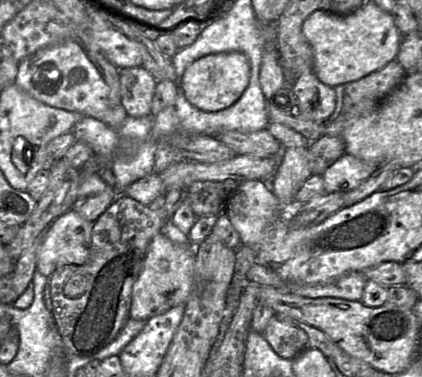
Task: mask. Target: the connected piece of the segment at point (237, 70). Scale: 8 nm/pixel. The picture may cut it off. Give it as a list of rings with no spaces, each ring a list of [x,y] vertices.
[[[224,52],[206,55],[191,63],[181,77],[180,88],[193,106],[214,112],[231,106],[245,90],[248,80],[248,58],[240,52]]]

